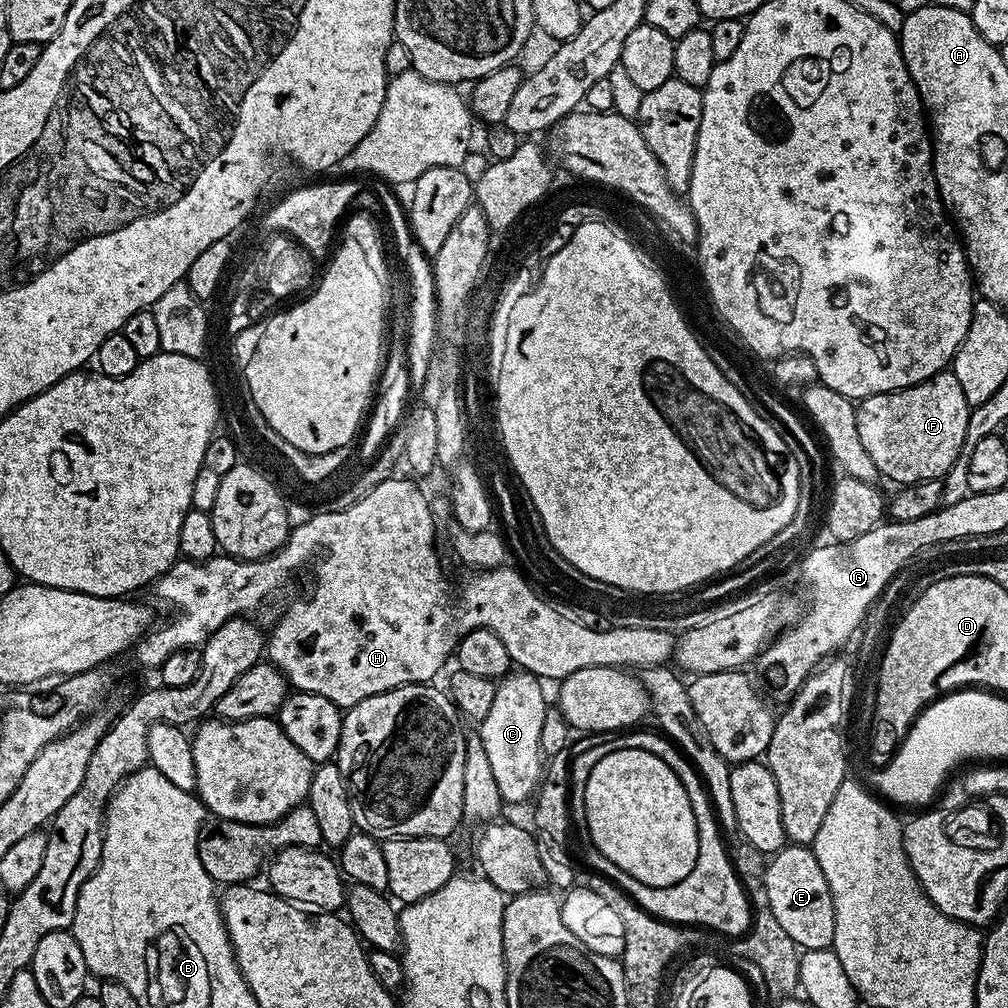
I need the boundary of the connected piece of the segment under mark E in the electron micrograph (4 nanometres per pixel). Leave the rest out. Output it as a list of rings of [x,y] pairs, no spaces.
[[[789,843],[765,863],[762,873],[764,900],[767,911],[778,918],[782,930],[800,950],[822,950],[831,948],[834,942],[834,902],[826,874],[818,866],[818,858],[811,847]]]

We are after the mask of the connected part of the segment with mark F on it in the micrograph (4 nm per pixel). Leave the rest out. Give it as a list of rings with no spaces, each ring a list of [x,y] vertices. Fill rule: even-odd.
[[[945,370],[901,392],[883,392],[859,401],[858,438],[862,438],[877,473],[889,476],[893,485],[943,480],[962,450],[969,411],[958,378]]]

